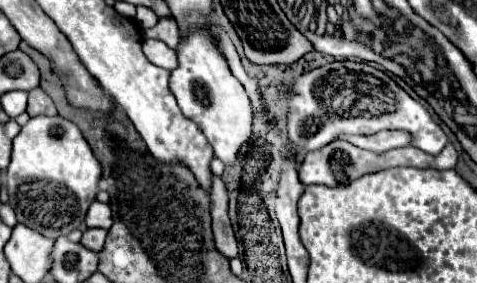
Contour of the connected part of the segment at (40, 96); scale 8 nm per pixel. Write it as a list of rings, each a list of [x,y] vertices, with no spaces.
[[[36,87],[28,93],[28,115],[36,117],[36,115],[56,115],[56,107],[52,103],[52,99],[46,95],[46,91],[42,91],[42,87]]]

